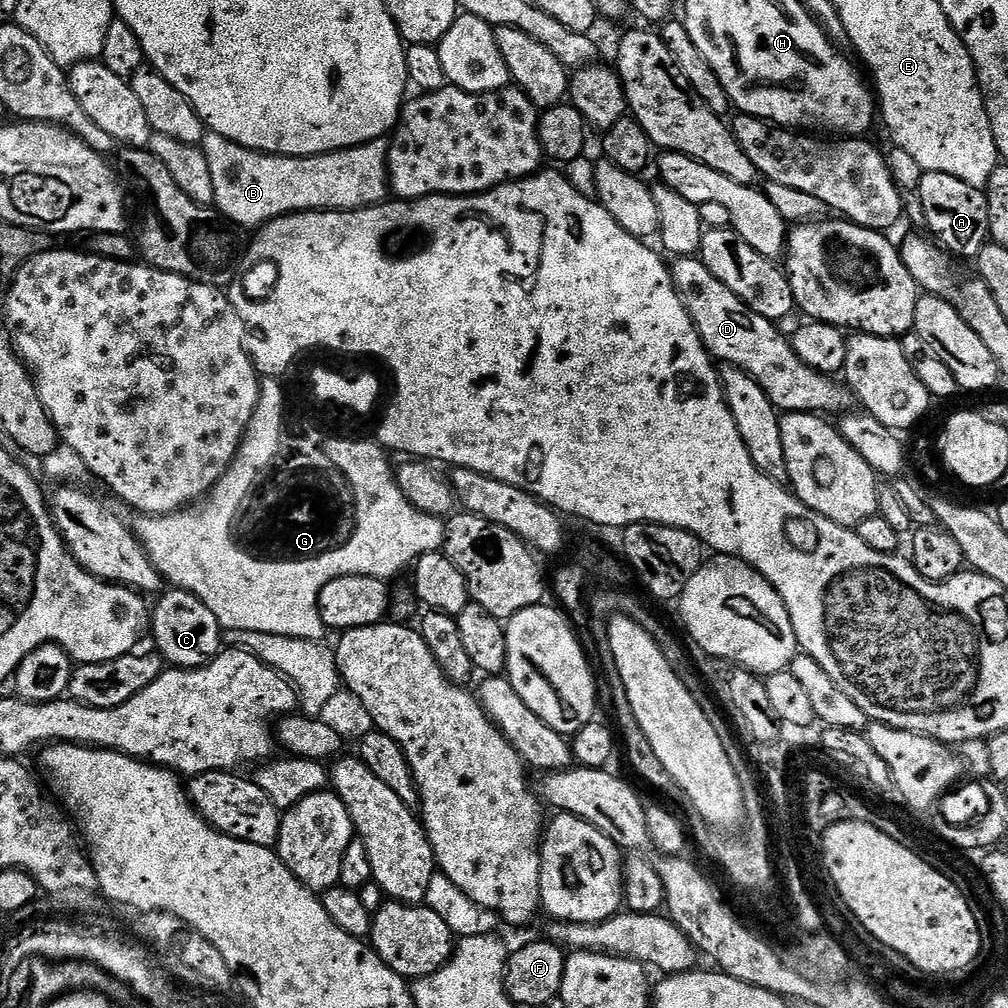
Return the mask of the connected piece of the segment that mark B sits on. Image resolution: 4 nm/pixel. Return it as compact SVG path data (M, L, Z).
M208 132L202 141L214 182L214 204L237 229L259 230L291 212L353 212L389 199L388 140L381 138L321 156L277 156L255 152Z

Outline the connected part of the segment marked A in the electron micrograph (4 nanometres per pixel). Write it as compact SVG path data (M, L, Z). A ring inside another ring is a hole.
M925 172L918 199L920 212L929 230L933 232L931 235L935 243L953 257L975 258L982 246L989 243L988 198L981 189L966 186L966 182L962 182L962 178L954 178L954 174Z

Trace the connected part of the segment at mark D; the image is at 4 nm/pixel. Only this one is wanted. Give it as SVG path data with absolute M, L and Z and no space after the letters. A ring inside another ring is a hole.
M699 258L673 259L670 273L704 347L717 361L724 360L720 362L740 368L747 376L755 378L772 405L781 413L840 414L849 407L848 403L853 403L854 397L847 387L839 383L836 385L835 379L805 366L802 358L794 354L791 339L787 335L780 336L776 329L779 327L773 321L750 311L740 301L738 294L734 294L734 290L722 286L722 282L718 282L718 278L714 278L714 274L706 270Z

